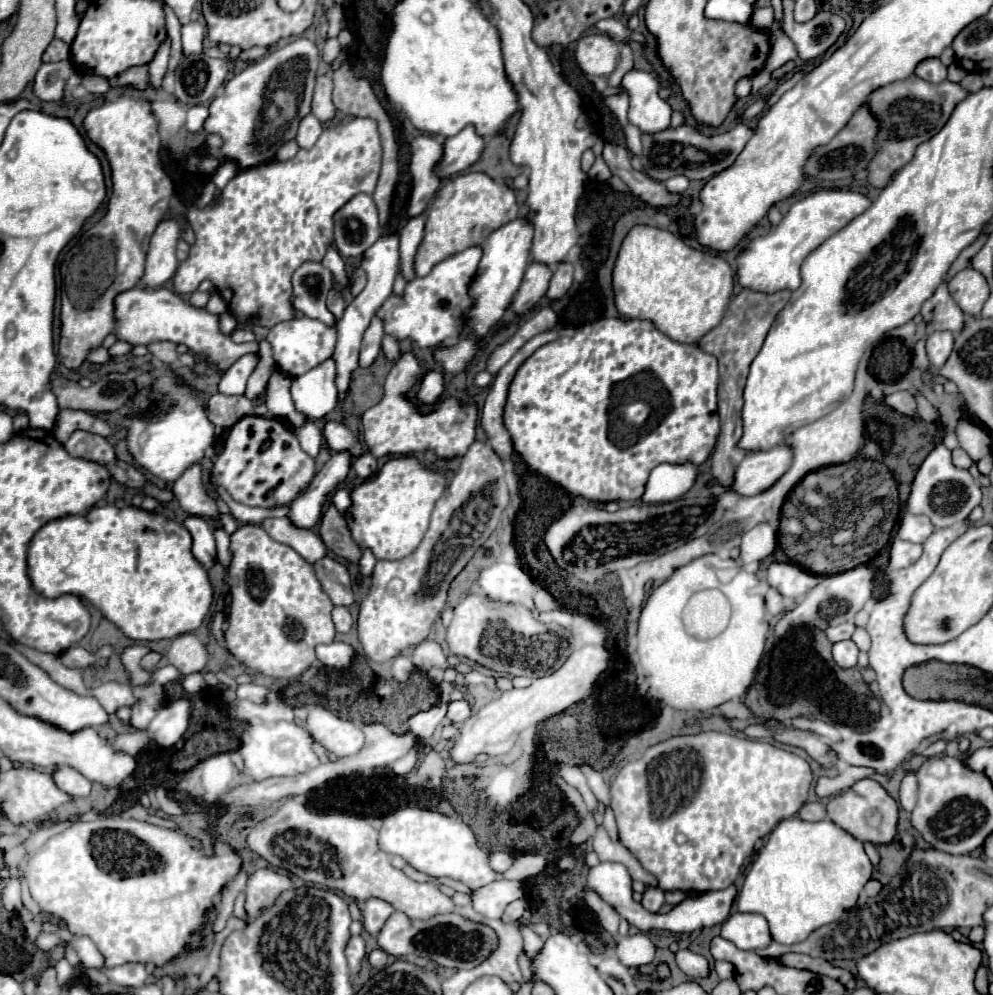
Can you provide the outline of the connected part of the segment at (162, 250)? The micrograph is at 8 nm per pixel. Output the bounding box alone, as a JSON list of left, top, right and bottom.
[140,219,180,289]

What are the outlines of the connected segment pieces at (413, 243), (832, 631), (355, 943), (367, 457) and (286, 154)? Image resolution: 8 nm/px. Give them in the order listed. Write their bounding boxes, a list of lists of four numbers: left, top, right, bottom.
[[400,213,424,279],[826,621,856,643],[346,937,366,975],[352,453,378,479],[276,141,300,161]]

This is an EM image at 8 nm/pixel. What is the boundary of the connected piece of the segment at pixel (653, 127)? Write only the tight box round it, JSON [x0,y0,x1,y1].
[622,69,672,133]

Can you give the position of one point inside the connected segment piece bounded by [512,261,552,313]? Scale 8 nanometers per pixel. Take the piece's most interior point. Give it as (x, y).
(534, 285)

